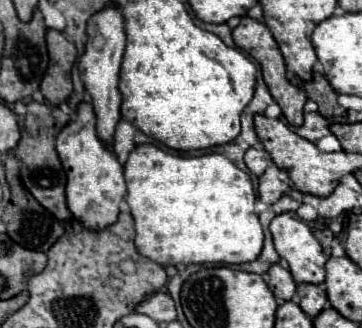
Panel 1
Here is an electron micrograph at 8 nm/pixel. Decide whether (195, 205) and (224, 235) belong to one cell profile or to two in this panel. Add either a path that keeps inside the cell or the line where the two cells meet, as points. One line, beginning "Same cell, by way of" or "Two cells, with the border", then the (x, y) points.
Same cell, by way of (204, 223)

